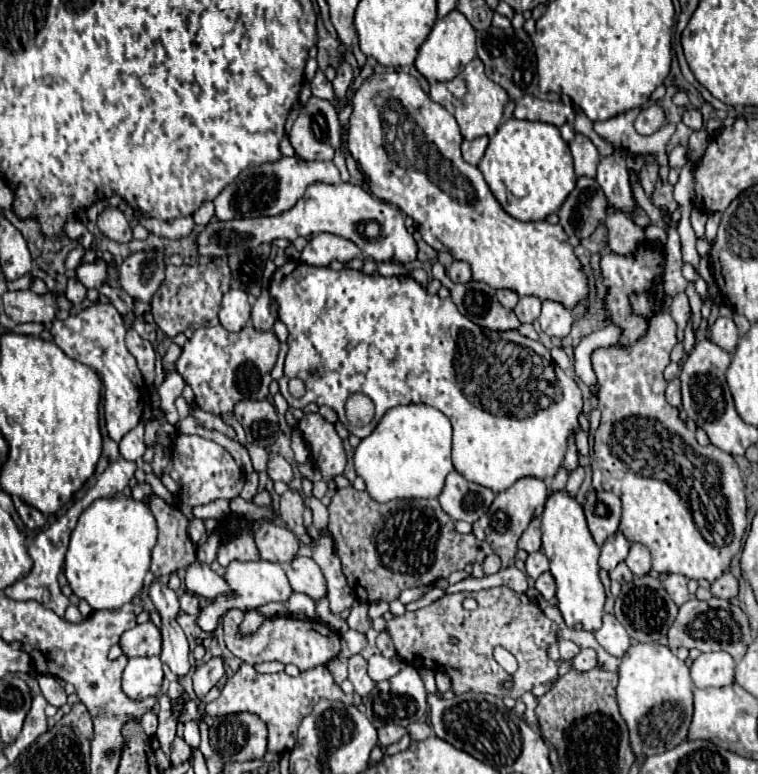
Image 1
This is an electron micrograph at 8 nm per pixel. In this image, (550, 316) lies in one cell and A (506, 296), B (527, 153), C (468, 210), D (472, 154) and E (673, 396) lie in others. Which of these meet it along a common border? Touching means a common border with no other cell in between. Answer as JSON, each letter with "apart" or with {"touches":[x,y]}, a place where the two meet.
{"A":"apart","B":"apart","C":{"touches":[557,302]},"D":"apart","E":"apart"}

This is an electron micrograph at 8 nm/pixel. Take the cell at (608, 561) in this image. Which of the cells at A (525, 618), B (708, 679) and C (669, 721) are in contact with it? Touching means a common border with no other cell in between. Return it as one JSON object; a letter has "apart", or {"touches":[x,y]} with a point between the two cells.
{"A":"apart","B":"apart","C":"apart"}

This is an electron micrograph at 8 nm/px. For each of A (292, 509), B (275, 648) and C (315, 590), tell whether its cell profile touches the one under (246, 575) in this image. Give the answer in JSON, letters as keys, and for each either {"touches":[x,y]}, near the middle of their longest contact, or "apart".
{"A":"apart","B":{"touches":[233,608]},"C":{"touches":[288,579]}}

